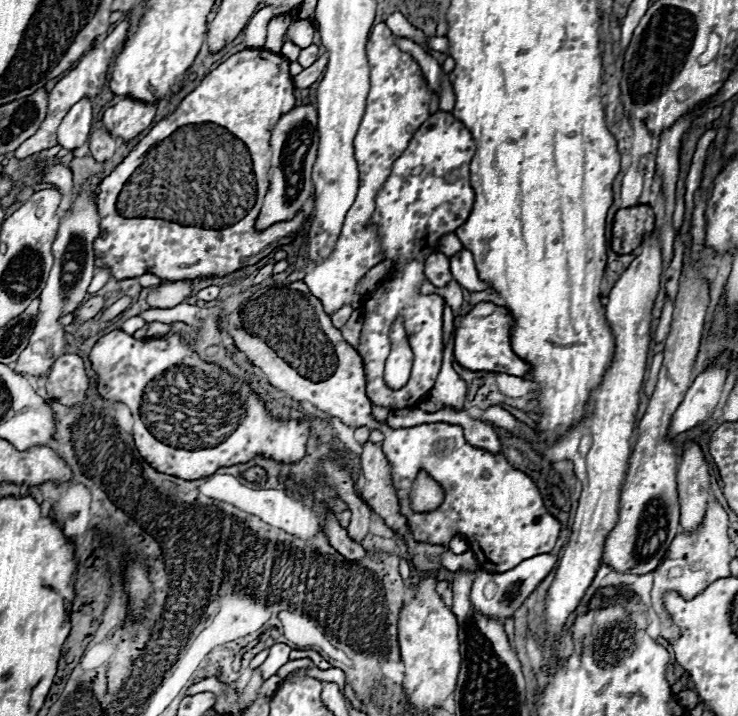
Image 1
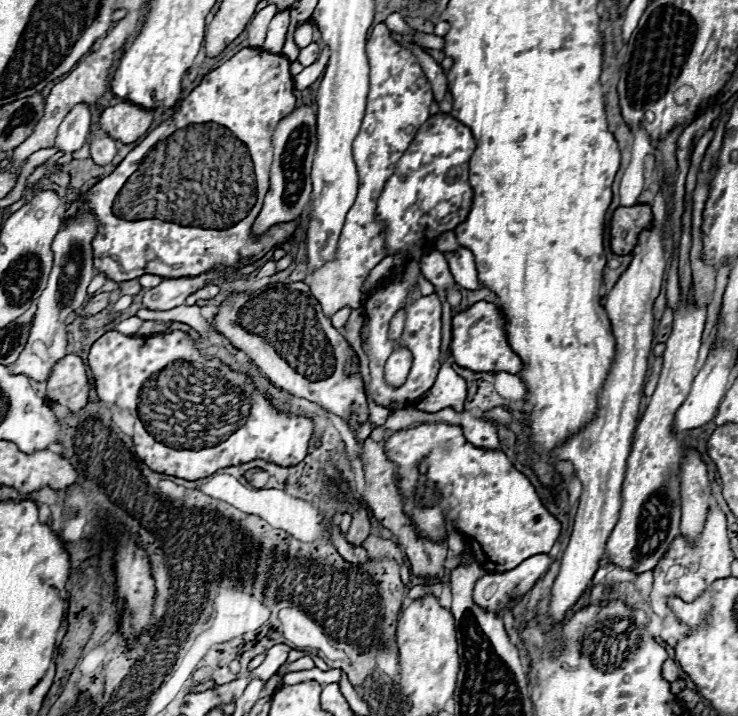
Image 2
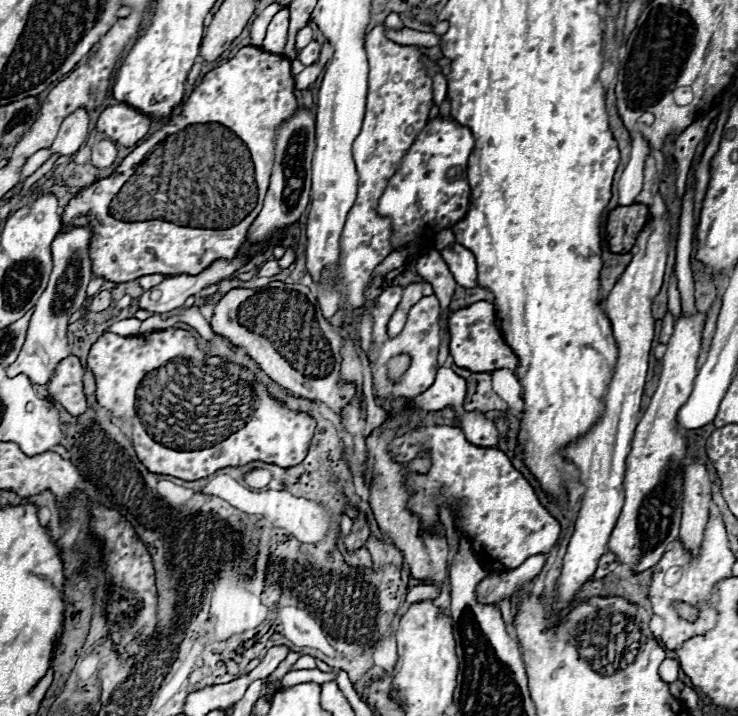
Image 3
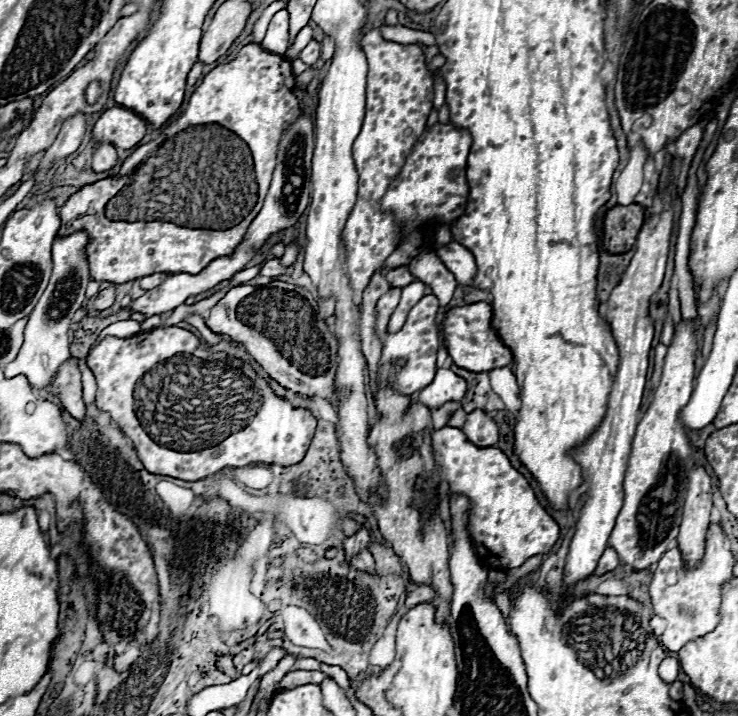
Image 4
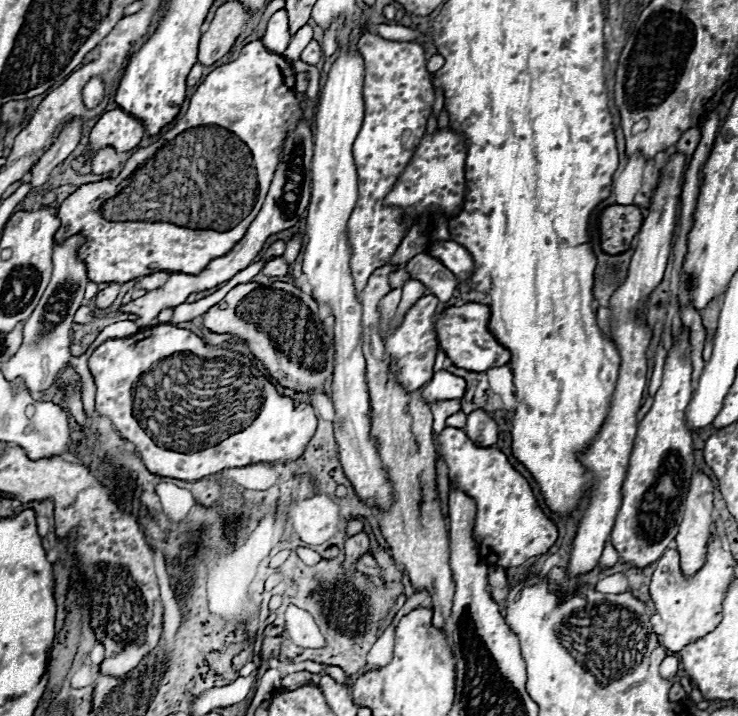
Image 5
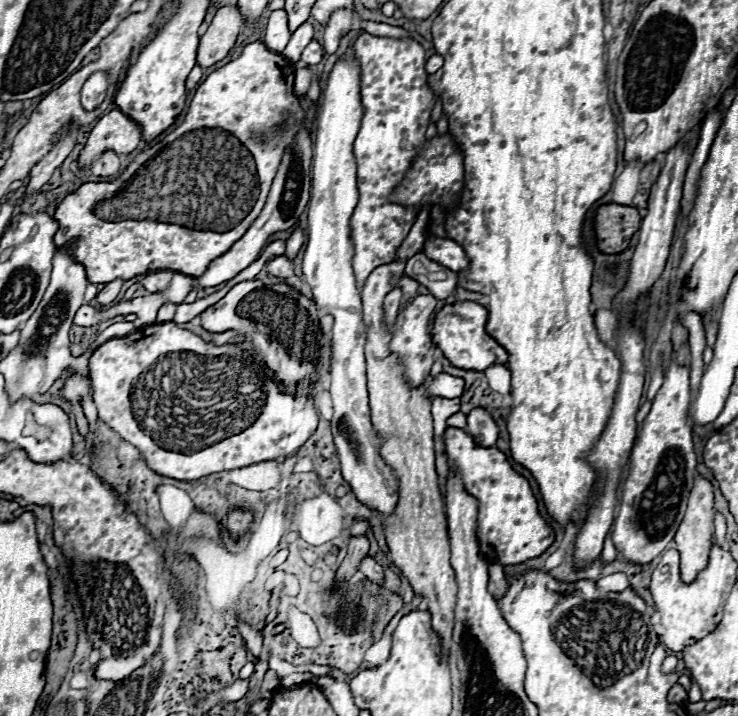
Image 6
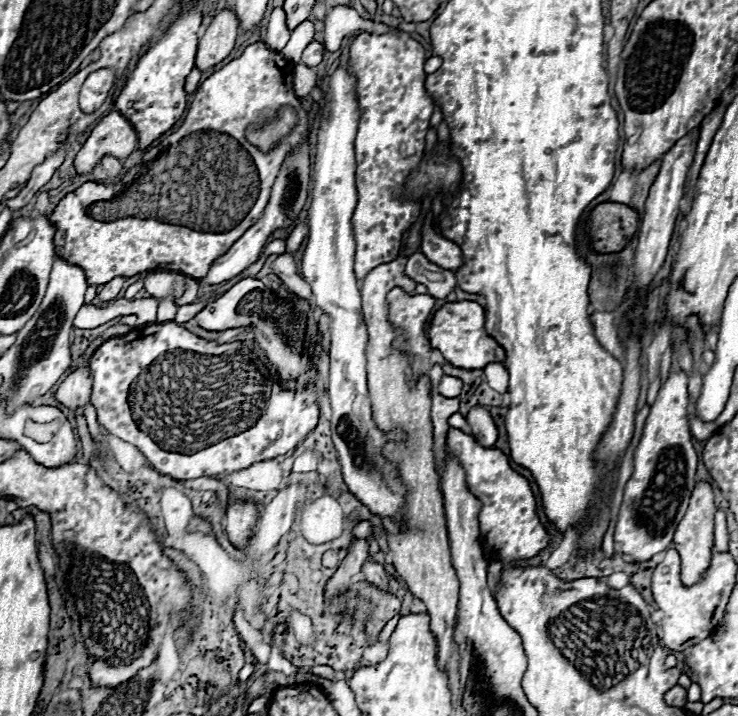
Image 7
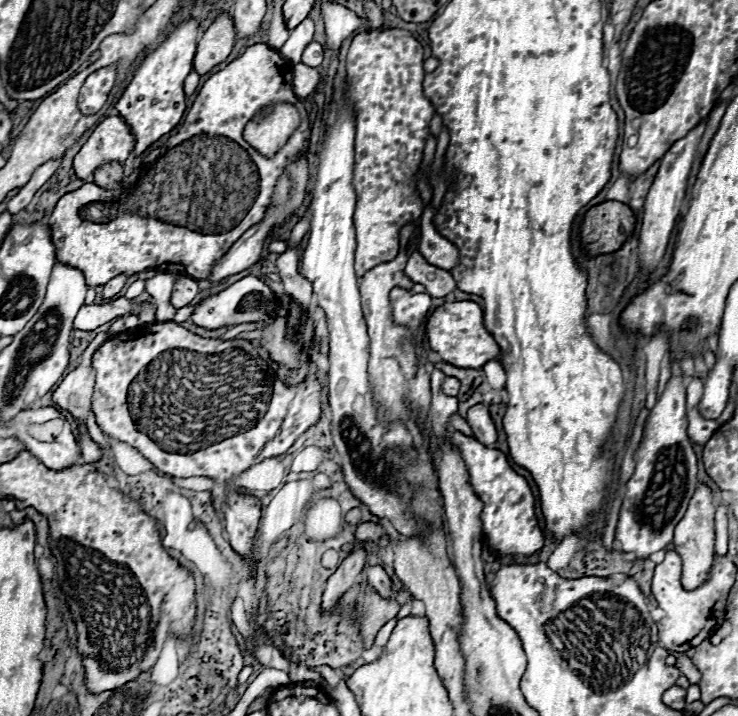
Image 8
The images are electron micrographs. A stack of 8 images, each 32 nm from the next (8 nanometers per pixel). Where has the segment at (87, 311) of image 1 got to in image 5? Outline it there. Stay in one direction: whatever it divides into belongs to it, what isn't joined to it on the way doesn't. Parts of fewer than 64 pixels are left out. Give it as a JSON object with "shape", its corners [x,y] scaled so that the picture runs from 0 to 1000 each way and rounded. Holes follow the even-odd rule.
{"shape":[[[149,394],[141,405],[133,408],[133,413],[130,413],[130,427],[133,427],[133,430],[146,430],[146,427],[157,419],[160,405],[163,405],[163,394]]]}

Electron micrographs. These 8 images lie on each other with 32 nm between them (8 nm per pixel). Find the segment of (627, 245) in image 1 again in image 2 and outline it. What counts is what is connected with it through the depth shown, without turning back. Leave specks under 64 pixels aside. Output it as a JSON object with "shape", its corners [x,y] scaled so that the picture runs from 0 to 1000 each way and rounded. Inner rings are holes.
{"shape":[[[875,285],[856,291],[835,291],[827,307],[827,346],[832,355],[854,355],[862,344],[864,327],[881,318],[883,296]]]}

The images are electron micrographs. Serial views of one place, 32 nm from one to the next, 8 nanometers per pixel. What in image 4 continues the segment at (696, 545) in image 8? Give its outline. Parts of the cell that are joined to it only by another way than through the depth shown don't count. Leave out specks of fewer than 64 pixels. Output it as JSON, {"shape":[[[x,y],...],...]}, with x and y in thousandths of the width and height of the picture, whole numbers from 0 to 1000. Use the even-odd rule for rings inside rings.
{"shape":[[[938,654],[932,665],[932,687],[927,701],[927,723],[919,746],[919,765],[924,771],[927,791],[943,793],[954,777],[957,743],[962,735],[965,712],[965,673],[954,654]]]}

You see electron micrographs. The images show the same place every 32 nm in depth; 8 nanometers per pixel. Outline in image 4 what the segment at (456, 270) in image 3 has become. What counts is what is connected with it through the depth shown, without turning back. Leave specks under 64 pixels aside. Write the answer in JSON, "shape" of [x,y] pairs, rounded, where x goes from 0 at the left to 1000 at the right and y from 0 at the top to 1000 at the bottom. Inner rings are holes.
{"shape":[[[610,338],[604,344],[596,344],[588,349],[591,358],[604,369],[604,374],[618,385],[621,397],[640,397],[640,388],[645,383],[645,369],[642,369],[642,358],[623,344],[621,338]]]}

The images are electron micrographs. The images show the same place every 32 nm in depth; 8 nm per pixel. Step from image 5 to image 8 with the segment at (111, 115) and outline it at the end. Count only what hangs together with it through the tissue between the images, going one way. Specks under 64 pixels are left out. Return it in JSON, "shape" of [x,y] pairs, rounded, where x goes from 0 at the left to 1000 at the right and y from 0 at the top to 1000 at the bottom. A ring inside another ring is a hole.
{"shape":[[[149,162],[130,176],[119,198],[100,221],[100,240],[119,251],[144,226],[168,229],[182,207],[182,190],[163,162]]]}

